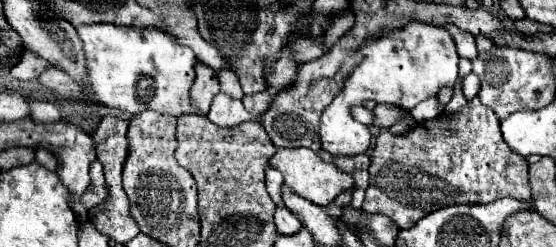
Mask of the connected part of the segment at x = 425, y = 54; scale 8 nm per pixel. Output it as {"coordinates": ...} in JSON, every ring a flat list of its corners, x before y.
{"coordinates":[[416,20,408,22,408,26,402,26,400,30,394,30,392,34,382,34,380,38,370,38,368,42,362,42,358,54,360,62,344,76,340,94,324,110,320,120,322,146,334,156,364,154,370,146,372,136,368,126,358,124,358,120,354,120,350,114,354,106,364,106,364,102,368,100,394,104,410,110,416,122,426,122,440,116,442,112,436,98,432,96,436,96,438,90,444,86,454,88,458,78,458,54,448,31]]}

